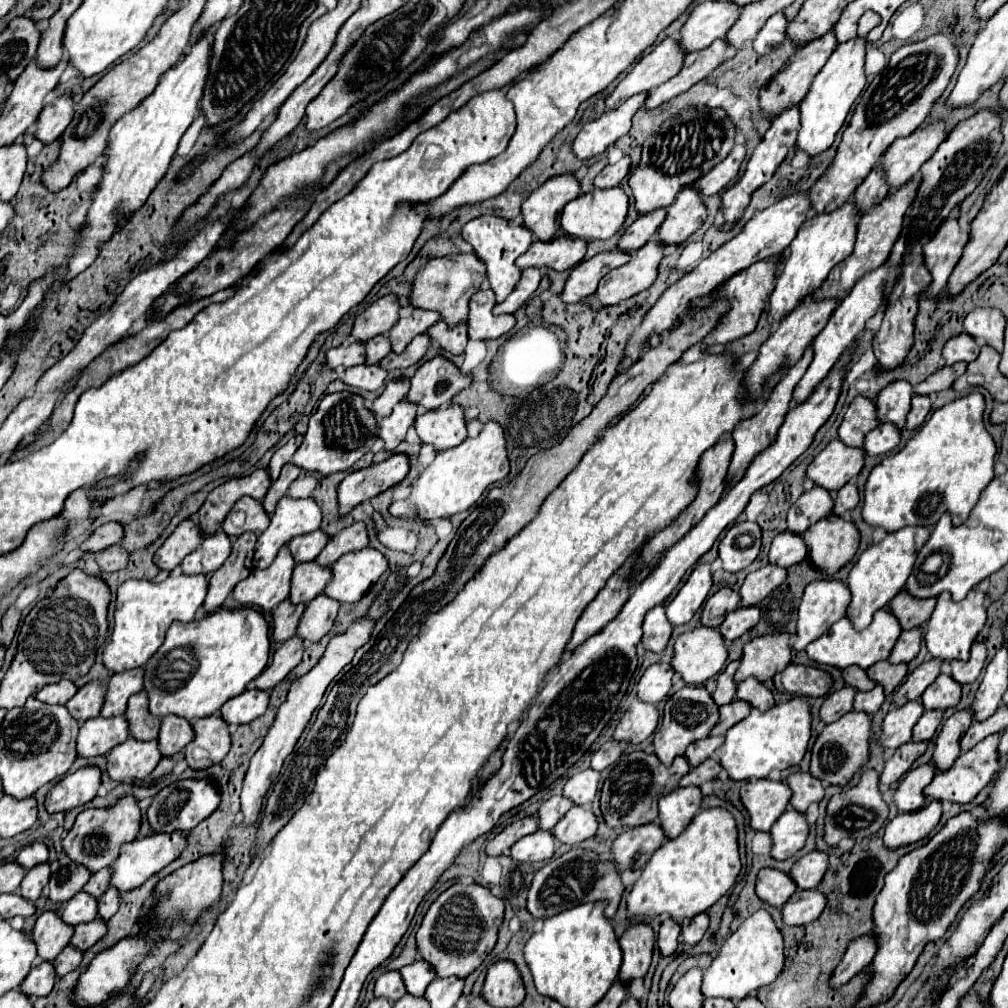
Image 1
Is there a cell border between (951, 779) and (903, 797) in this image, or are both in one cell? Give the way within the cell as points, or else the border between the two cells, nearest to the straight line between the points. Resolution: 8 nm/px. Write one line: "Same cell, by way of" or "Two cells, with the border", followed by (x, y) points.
Two cells, with the border (926, 804), (923, 793), (924, 788), (928, 786), (930, 782), (932, 782), (932, 778), (934, 778), (934, 776), (937, 773)

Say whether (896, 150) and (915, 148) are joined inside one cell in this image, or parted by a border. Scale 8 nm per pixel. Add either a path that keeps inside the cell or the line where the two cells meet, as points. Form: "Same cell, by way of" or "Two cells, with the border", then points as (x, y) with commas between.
Same cell, by way of (913, 151)

